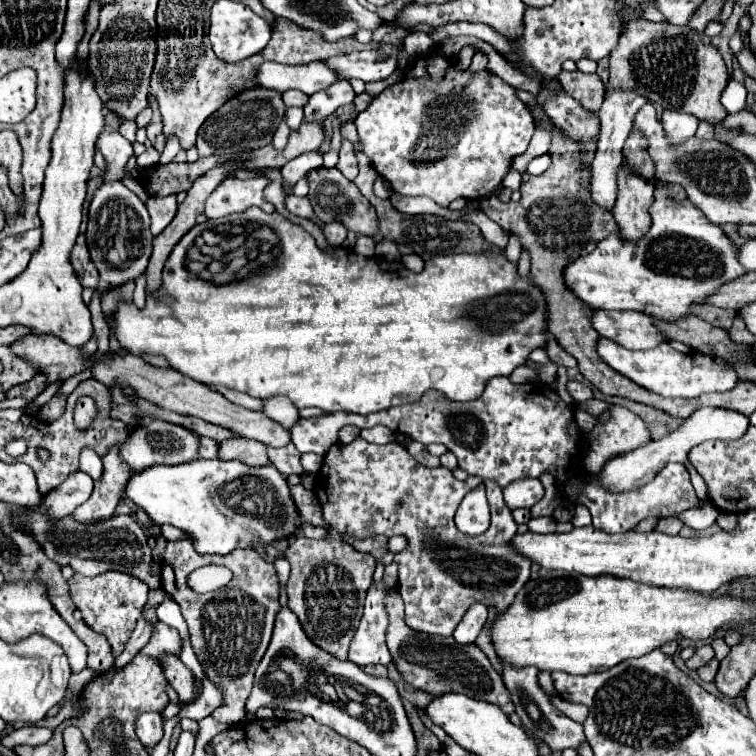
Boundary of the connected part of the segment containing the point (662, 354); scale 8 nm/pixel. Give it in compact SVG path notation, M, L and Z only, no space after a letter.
M600 337L596 347L598 347L598 355L602 357L602 361L606 361L614 371L622 373L624 377L632 379L640 387L646 387L648 391L654 391L658 395L696 397L696 395L712 393L712 391L730 391L738 383L736 371L732 367L726 369L726 363L722 359L702 355L700 351L686 347L684 343L662 341L660 345L648 351L630 351L612 339Z

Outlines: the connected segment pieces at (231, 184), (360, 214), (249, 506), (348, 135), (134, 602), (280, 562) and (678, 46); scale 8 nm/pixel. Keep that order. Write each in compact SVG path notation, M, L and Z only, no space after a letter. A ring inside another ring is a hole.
M226 177L224 183L218 185L214 189L214 193L208 197L204 215L208 219L218 219L218 217L226 217L230 213L242 213L242 211L250 209L252 205L260 207L266 213L272 213L274 205L266 203L262 197L262 191L266 185L268 185L268 179L264 179L264 177L256 177L256 179L248 179L248 181Z
M318 167L306 173L310 191L308 191L308 199L310 205L314 207L316 217L322 223L330 223L330 221L340 221L348 231L354 231L358 235L366 235L366 237L376 237L378 233L378 215L376 209L368 203L368 199L358 191L358 187L348 181L336 167L328 169L328 167Z
M196 459L182 465L152 465L128 479L124 495L142 507L158 525L174 525L194 539L200 553L230 553L236 545L254 547L282 541L298 531L296 507L290 499L286 477L276 467L248 467L238 461Z
M348 121L348 123L342 123L342 127L340 127L340 133L342 133L342 137L344 139L348 139L348 141L356 141L358 143L358 149L362 149L362 145L360 145L360 139L358 139L358 133L356 133L356 125L352 123L352 121Z
M108 571L108 573L96 575L96 577L84 577L84 575L74 573L68 579L68 585L70 585L72 601L82 611L82 619L86 621L86 625L90 625L94 631L102 633L108 639L114 657L118 657L124 651L124 647L136 627L136 621L142 615L142 609L148 601L146 583L142 583L140 579L134 579L132 575L126 575L126 573Z
M282 555L282 557L276 557L272 565L276 567L276 573L278 573L278 577L280 577L280 583L286 585L288 575L290 575L290 563L288 563L288 559L286 559L284 555Z
M626 21L626 31L610 55L610 81L606 83L606 97L614 91L636 91L662 109L686 111L698 119L718 123L728 115L720 103L726 83L728 71L718 47L704 43L698 31L672 23Z

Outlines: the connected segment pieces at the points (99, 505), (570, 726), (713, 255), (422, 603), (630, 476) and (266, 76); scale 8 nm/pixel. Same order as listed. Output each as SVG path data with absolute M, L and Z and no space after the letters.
M112 447L104 457L104 475L94 481L94 491L86 503L76 507L74 521L100 523L114 515L118 501L122 499L122 483L130 477L130 467L118 459L118 447Z
M504 665L504 685L508 687L512 701L516 705L516 713L522 721L522 727L534 735L536 739L540 739L542 743L546 743L552 751L564 751L564 749L578 749L582 743L586 743L586 735L584 735L584 727L578 721L572 721L570 717L566 717L564 713L558 713L550 701L548 695L540 689L538 685L538 669L536 667L522 667L522 669L512 669Z
M664 189L654 191L652 205L652 227L638 243L624 243L616 235L608 235L598 241L596 249L588 255L582 255L564 267L566 287L588 307L592 309L632 309L640 313L654 315L658 319L678 319L688 313L692 303L700 303L706 295L714 293L722 283L736 279L746 273L746 269L734 259L734 245L724 235L724 231L710 223L702 211L698 211L688 199L682 203L670 201Z
M358 437L350 445L336 443L324 455L324 465L314 481L314 495L318 499L318 505L322 507L322 519L326 523L328 541L334 541L334 535L338 537L348 535L354 539L364 539L373 536L374 533L384 533L388 537L392 535L408 537L406 551L396 555L400 567L398 589L406 605L406 623L408 627L418 629L422 633L450 637L458 621L466 613L466 607L470 607L470 603L482 601L486 605L496 605L496 609L502 611L502 607L508 607L514 601L518 589L522 589L524 583L530 579L530 563L506 551L506 543L510 543L518 525L504 503L502 489L496 483L484 481L486 497L492 513L492 523L488 531L484 531L482 535L466 535L460 533L458 527L454 525L454 513L462 497L478 483L482 483L482 479L478 477L468 477L466 481L458 481L444 467L428 469L424 465L418 465L418 461L402 445L394 445L394 443L374 445Z
M702 407L698 409L692 417L688 417L684 421L682 427L678 427L676 431L672 431L670 435L662 437L660 441L650 441L638 449L626 451L626 453L618 453L616 457L608 459L602 467L602 471L596 475L598 483L608 489L610 493L624 493L624 491L632 491L636 487L642 487L646 483L650 483L656 473L668 463L668 461L686 461L688 451L694 445L700 445L708 439L738 439L746 433L748 429L748 419L742 413L736 411L726 411L726 409L714 409L714 407Z
M262 63L256 71L256 85L264 89L274 89L284 93L288 89L298 89L306 95L320 91L326 85L332 85L338 77L324 63L308 65L282 65L282 63Z

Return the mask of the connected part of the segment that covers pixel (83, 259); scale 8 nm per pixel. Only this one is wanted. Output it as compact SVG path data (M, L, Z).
M78 235L70 259L72 259L72 267L74 267L80 283L84 287L90 287L90 289L98 287L98 269L90 259L90 251L88 251L84 235Z

